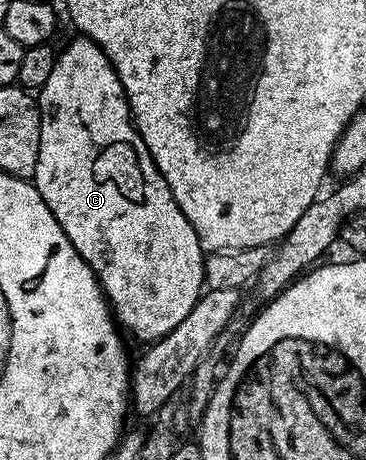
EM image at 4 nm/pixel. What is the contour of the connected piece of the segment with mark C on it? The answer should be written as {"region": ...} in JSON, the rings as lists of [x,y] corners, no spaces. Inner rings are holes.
{"region":[[[77,36],[74,42],[69,42],[65,46],[65,51],[60,51],[55,60],[55,68],[51,68],[51,77],[47,79],[47,84],[39,92],[39,105],[41,108],[41,131],[39,132],[39,164],[35,164],[35,176],[32,183],[36,186],[39,196],[51,208],[55,220],[59,220],[59,228],[71,240],[73,247],[83,256],[83,260],[93,269],[97,275],[97,280],[101,284],[101,290],[105,293],[109,303],[109,309],[113,311],[113,317],[126,331],[130,330],[139,341],[144,344],[152,344],[158,338],[167,336],[185,317],[191,308],[201,299],[203,287],[205,286],[204,264],[206,251],[201,249],[201,241],[191,228],[187,216],[183,216],[181,203],[175,200],[167,180],[159,172],[147,144],[139,136],[136,126],[133,125],[133,116],[129,101],[125,98],[125,89],[111,64],[111,60],[101,49],[99,44],[95,44],[90,38]]]}

